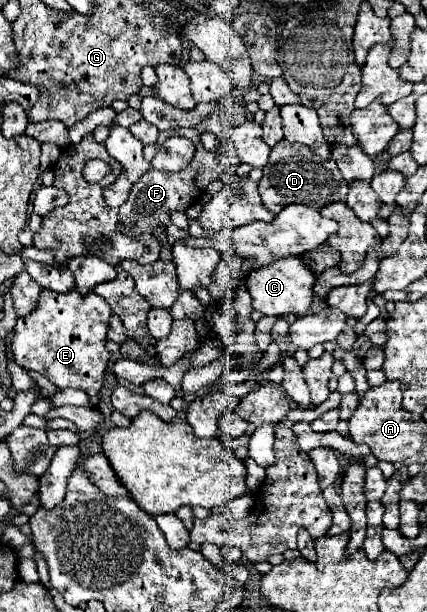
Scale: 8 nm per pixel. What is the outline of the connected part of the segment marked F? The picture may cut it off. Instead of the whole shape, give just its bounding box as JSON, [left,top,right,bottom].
[34,104,246,266]

